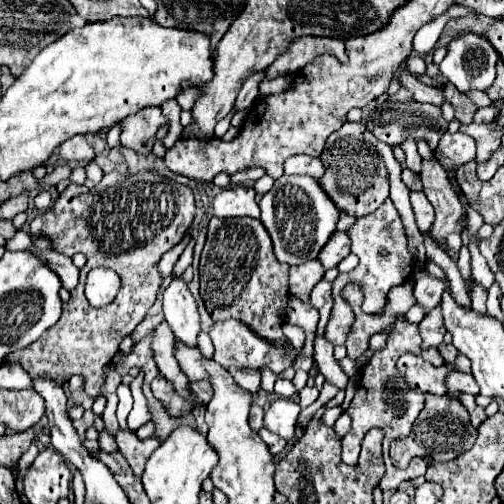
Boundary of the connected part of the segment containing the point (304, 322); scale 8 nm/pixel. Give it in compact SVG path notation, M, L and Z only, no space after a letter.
M288 296L288 308L286 308L286 322L296 324L304 330L306 334L306 342L300 348L298 356L312 356L314 354L314 338L316 338L316 324L318 324L318 310L308 304L302 302L296 296Z

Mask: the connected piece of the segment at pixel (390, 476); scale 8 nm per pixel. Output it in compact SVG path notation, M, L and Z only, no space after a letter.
M400 316L394 324L394 328L390 330L390 338L388 338L388 346L380 352L374 352L374 356L370 358L370 362L366 364L366 376L362 376L360 380L360 388L350 404L350 408L346 410L352 418L352 426L350 426L350 432L342 438L342 460L346 464L350 464L350 448L360 448L360 442L364 438L364 434L370 430L370 428L382 428L386 432L384 436L384 462L386 462L386 474L384 478L380 480L380 490L386 492L386 490L396 490L404 480L414 480L416 476L422 476L426 474L427 465L422 458L413 458L410 461L410 465L404 470L400 470L397 466L394 466L394 462L390 460L390 444L392 440L396 438L402 438L402 436L408 436L410 430L412 430L412 424L418 416L418 412L422 410L422 394L414 394L414 390L410 390L406 386L406 382L396 374L396 360L398 356L402 356L404 352L414 352L418 356L422 356L424 360L436 364L436 366L442 366L444 364L444 358L440 356L438 348L428 348L428 350L422 350L422 338L418 334L418 328L416 324L406 324L404 316Z

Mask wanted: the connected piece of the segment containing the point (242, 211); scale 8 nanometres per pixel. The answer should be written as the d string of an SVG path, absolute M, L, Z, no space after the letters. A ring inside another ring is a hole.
M228 186L222 188L212 202L214 216L230 218L230 216L252 216L260 218L260 206L256 202L256 190L250 186Z

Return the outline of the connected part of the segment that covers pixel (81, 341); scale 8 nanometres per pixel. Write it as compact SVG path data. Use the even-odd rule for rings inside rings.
M144 170L138 174L108 172L100 180L100 184L92 190L86 186L80 186L80 184L70 184L60 194L60 198L56 198L56 202L50 210L46 210L44 214L36 216L30 222L30 234L48 234L52 238L54 250L58 250L66 256L74 256L76 252L82 252L82 254L86 254L88 262L86 262L84 270L80 272L78 288L74 288L74 292L70 292L72 294L70 302L62 306L62 316L60 316L58 324L54 324L54 328L50 328L50 332L44 332L34 344L8 354L2 364L20 364L30 374L30 378L50 378L58 386L62 386L72 374L82 374L86 378L84 390L88 392L88 396L98 398L102 394L100 386L104 384L104 366L112 362L122 338L132 334L132 330L144 320L146 312L150 310L150 306L156 300L156 292L160 288L162 276L158 276L158 272L154 272L154 264L158 264L162 254L168 252L172 246L176 246L186 236L192 220L194 220L192 188L178 184L156 170ZM96 266L112 268L122 278L120 292L116 294L116 298L110 304L106 304L102 308L90 306L90 302L84 296L86 274Z

